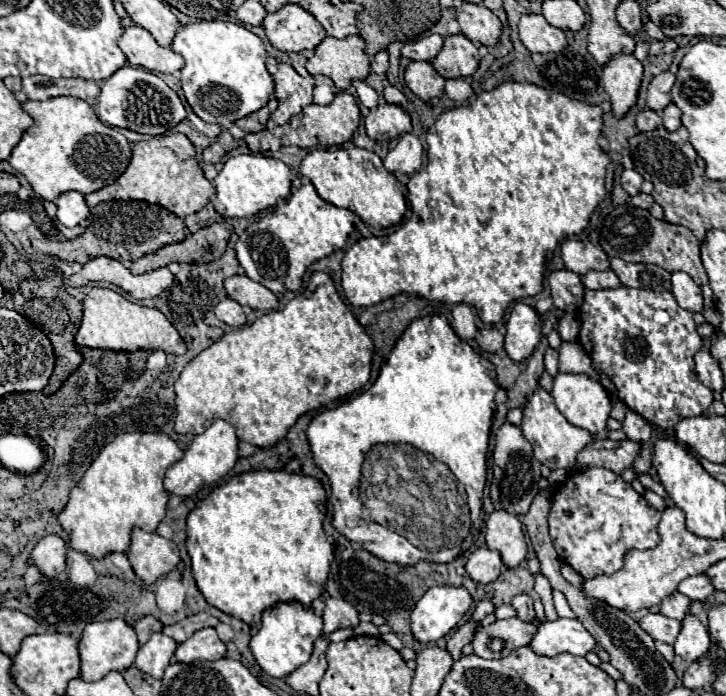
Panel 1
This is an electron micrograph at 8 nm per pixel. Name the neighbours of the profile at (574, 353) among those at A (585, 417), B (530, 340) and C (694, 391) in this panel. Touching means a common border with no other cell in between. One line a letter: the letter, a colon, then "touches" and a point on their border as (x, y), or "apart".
A: touches (581, 372)
B: apart
C: touches (587, 353)

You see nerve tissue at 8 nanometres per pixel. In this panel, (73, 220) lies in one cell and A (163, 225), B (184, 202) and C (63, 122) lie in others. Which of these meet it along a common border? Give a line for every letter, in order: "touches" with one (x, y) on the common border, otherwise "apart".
A: touches (88, 214)
B: touches (86, 201)
C: touches (68, 191)

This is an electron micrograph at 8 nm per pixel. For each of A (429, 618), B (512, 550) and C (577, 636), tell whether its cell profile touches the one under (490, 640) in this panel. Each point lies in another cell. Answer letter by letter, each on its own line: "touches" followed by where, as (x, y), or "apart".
A: apart
B: apart
C: touches (535, 634)

